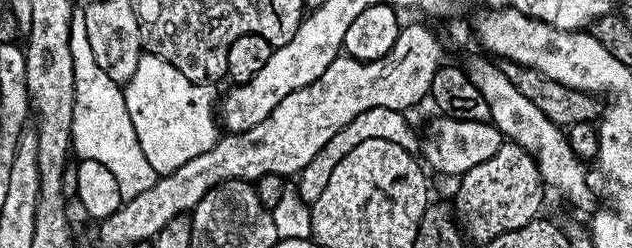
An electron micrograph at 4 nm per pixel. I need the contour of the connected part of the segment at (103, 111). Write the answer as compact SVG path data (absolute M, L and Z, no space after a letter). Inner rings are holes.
M81 16L70 21L70 47L72 48L72 68L74 69L74 107L72 108L72 150L79 159L96 160L116 176L116 184L120 184L120 196L123 203L152 188L160 177L148 164L144 152L140 148L140 140L136 140L136 128L132 128L132 116L128 116L128 104L123 87L96 64L96 55L92 53L92 44L88 44L88 28L84 26Z

